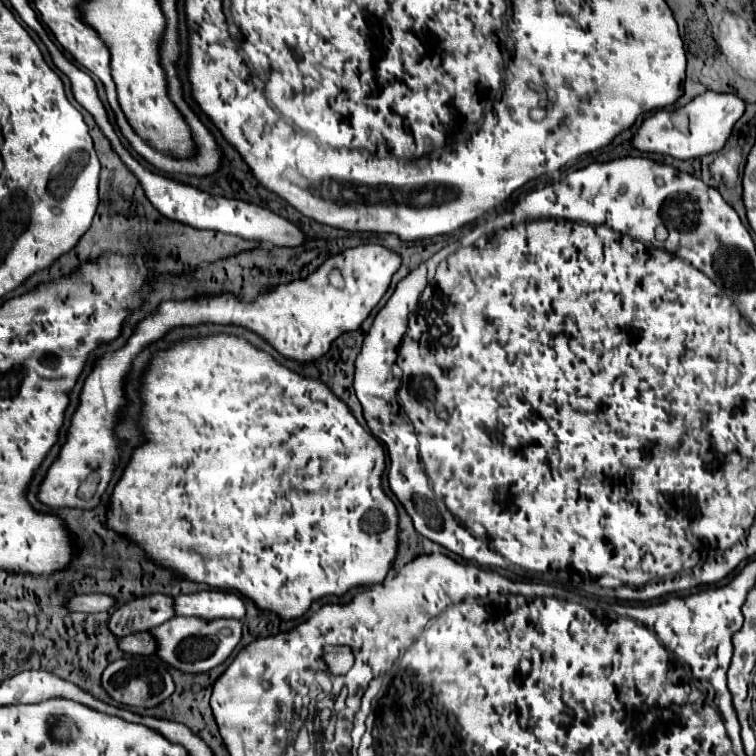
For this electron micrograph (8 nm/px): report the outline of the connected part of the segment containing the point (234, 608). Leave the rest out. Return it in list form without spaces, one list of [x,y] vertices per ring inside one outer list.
[[[201,590],[175,598],[175,612],[179,616],[199,618],[237,618],[245,616],[245,602],[229,590]]]

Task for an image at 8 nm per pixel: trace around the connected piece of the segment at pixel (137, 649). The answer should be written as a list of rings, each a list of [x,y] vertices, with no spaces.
[[[139,632],[139,634],[131,634],[127,638],[121,638],[119,646],[123,652],[129,652],[129,654],[149,656],[149,654],[157,652],[157,640],[149,632]]]

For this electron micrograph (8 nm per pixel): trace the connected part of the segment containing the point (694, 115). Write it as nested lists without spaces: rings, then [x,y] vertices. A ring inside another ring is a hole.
[[[705,92],[701,96],[697,96],[695,100],[691,100],[687,106],[683,106],[683,112],[689,118],[689,126],[687,132],[681,132],[675,128],[671,114],[667,110],[659,110],[653,116],[645,118],[633,144],[635,148],[643,150],[643,152],[657,152],[657,154],[667,154],[679,160],[689,160],[689,158],[697,158],[697,156],[705,156],[711,152],[719,152],[727,138],[731,136],[731,130],[735,126],[735,122],[743,116],[745,112],[745,102],[735,96],[735,94],[717,94],[717,92]]]

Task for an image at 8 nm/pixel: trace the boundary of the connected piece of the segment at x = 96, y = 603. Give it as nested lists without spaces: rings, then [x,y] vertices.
[[[89,594],[89,596],[75,596],[69,600],[69,610],[73,612],[107,612],[115,606],[115,598],[107,594]]]

